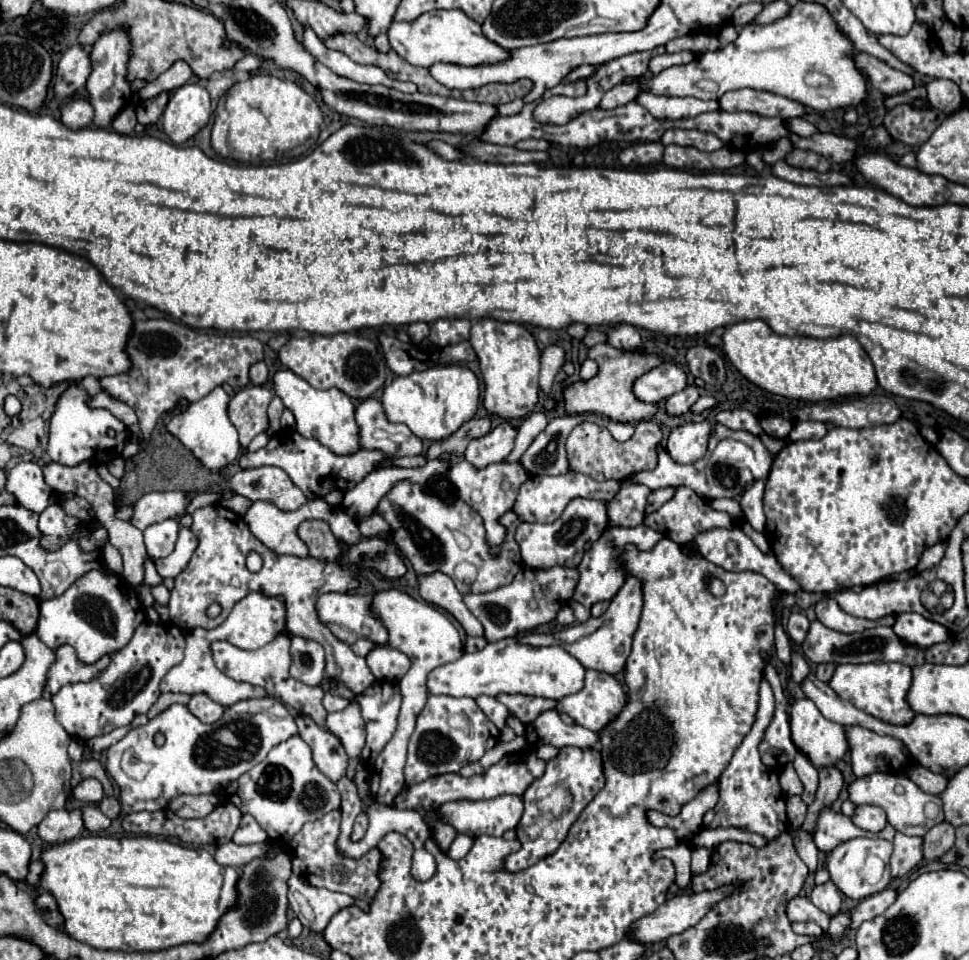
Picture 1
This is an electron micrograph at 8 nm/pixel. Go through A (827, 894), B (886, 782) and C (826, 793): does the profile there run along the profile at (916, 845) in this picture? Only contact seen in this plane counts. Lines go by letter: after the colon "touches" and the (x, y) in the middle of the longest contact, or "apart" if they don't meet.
A: apart
B: touches (908, 834)
C: apart

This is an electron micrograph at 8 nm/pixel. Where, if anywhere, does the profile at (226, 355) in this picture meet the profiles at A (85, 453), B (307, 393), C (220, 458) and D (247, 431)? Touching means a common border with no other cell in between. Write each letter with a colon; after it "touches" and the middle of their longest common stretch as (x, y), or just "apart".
A: touches (124, 446)
B: apart
C: touches (210, 392)
D: touches (241, 388)

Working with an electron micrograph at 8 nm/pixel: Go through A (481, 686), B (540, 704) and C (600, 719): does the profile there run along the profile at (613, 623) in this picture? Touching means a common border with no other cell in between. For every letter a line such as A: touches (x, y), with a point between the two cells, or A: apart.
A: touches (570, 654)
B: apart
C: touches (602, 672)

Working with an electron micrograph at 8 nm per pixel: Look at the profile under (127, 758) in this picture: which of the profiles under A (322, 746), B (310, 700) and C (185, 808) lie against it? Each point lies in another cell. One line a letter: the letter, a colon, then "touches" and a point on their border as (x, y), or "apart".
A: touches (296, 724)
B: touches (283, 703)
C: touches (191, 794)

